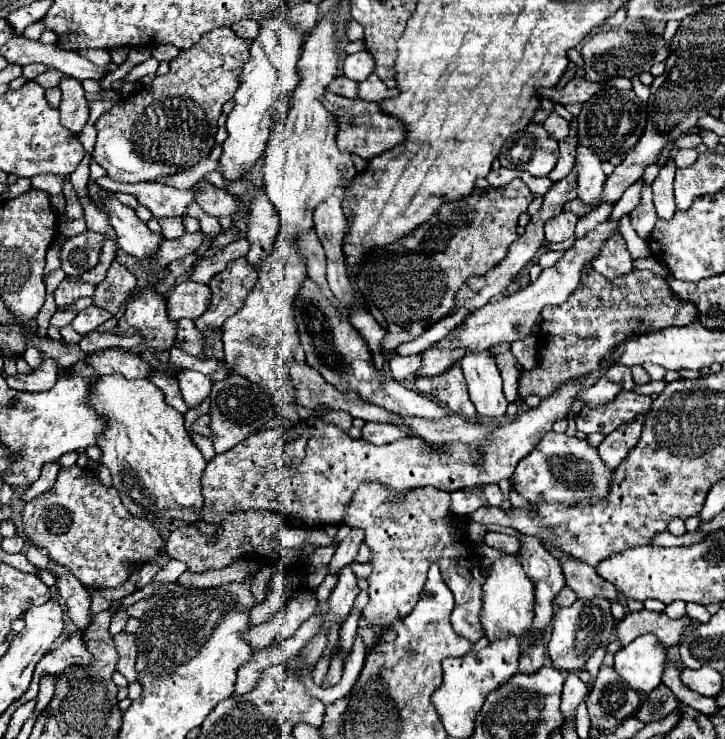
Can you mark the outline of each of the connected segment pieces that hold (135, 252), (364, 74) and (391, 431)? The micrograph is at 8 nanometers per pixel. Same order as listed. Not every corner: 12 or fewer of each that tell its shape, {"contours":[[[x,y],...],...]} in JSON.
{"contours":[[[106,192],[102,204],[118,234],[118,248],[134,258],[156,252],[162,234],[154,234]],[[366,50],[346,56],[342,70],[356,82],[374,72]],[[368,422],[362,438],[376,446],[408,436],[394,424]]]}

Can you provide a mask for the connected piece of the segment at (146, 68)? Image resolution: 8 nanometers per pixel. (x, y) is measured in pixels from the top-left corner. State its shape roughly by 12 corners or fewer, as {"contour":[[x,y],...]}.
{"contour":[[154,57],[139,64],[126,76],[126,82],[138,82],[154,74],[159,61]]}

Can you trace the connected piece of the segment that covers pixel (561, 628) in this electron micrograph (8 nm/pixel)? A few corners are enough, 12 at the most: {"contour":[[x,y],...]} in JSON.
{"contour":[[610,600],[558,608],[552,666],[578,674],[612,638]]}

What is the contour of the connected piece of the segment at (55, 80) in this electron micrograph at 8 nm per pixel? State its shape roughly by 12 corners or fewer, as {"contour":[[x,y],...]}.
{"contour":[[46,70],[36,76],[34,82],[42,88],[54,88],[64,74],[58,70]]}

